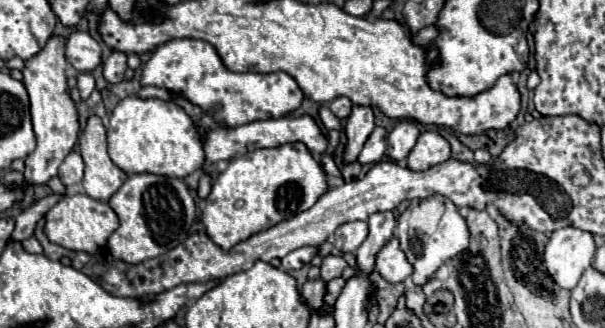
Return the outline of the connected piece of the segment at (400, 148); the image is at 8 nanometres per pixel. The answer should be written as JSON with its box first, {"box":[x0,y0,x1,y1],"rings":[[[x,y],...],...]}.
{"box":[387,120,419,162],"rings":[[[403,120],[395,124],[395,128],[389,132],[389,138],[387,138],[387,156],[395,162],[407,158],[407,154],[413,150],[417,142],[417,136],[419,136],[419,130],[413,122]]]}

